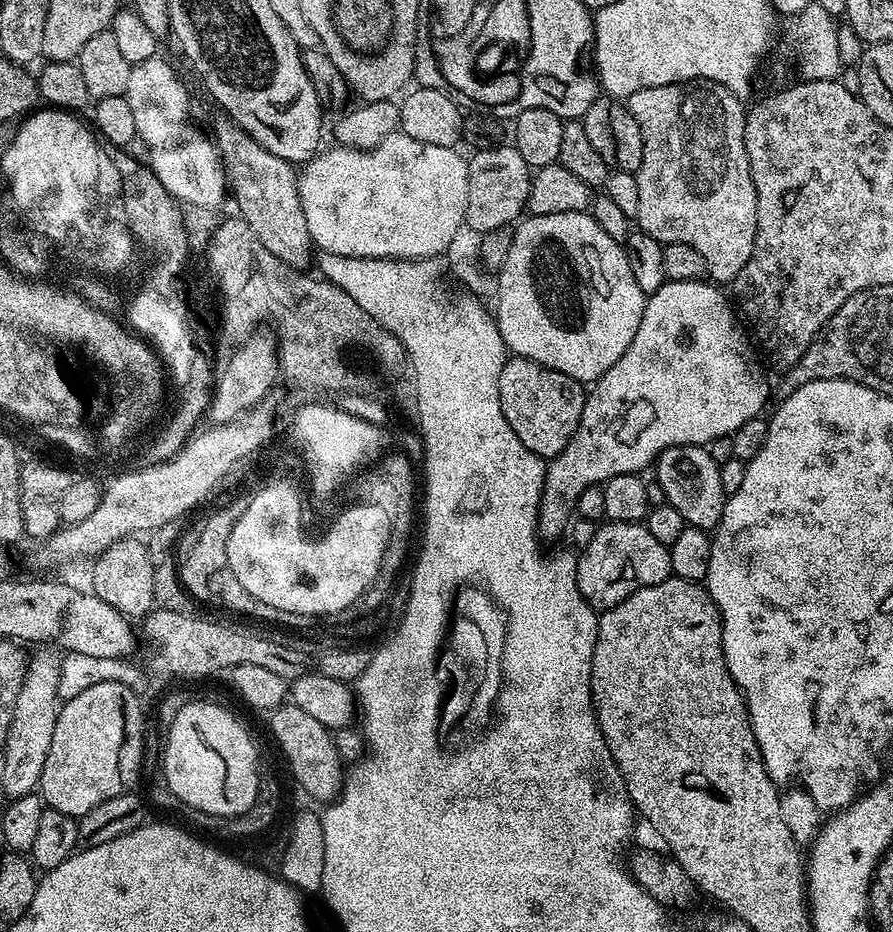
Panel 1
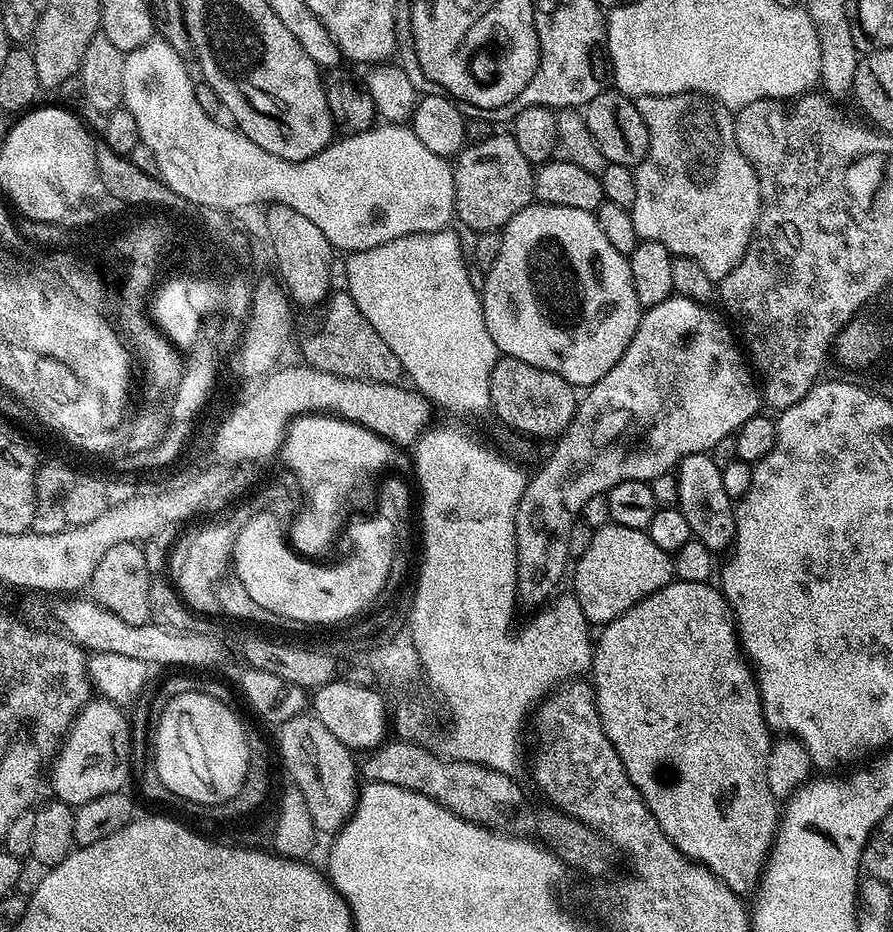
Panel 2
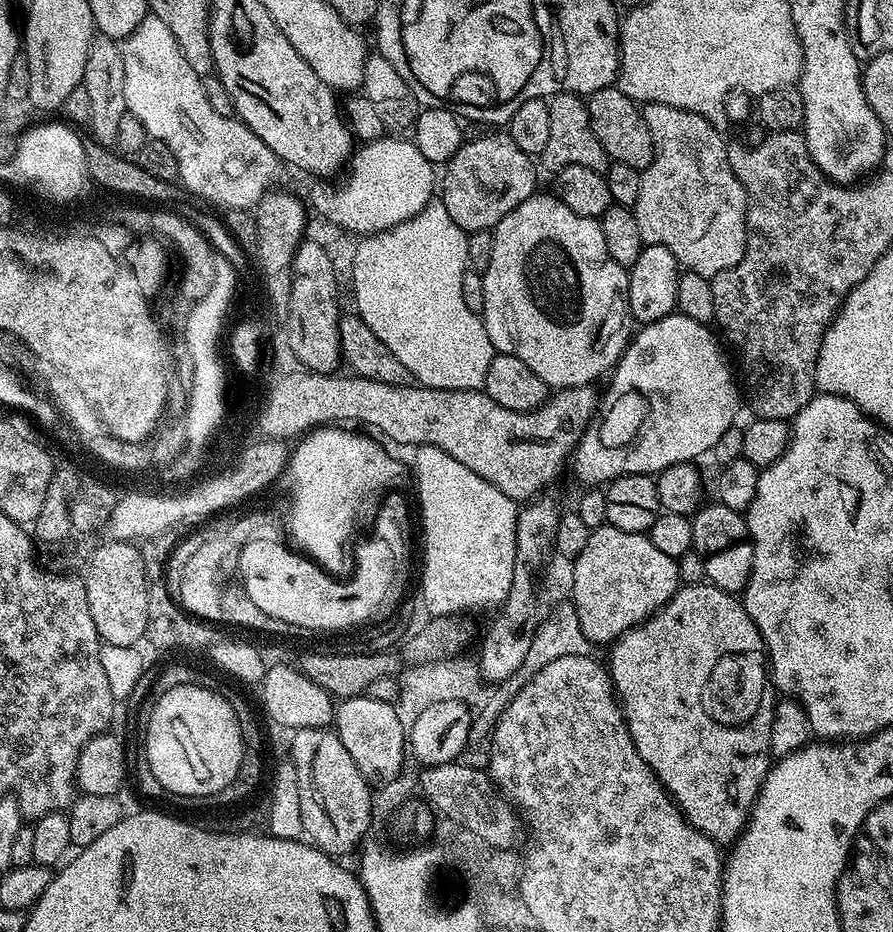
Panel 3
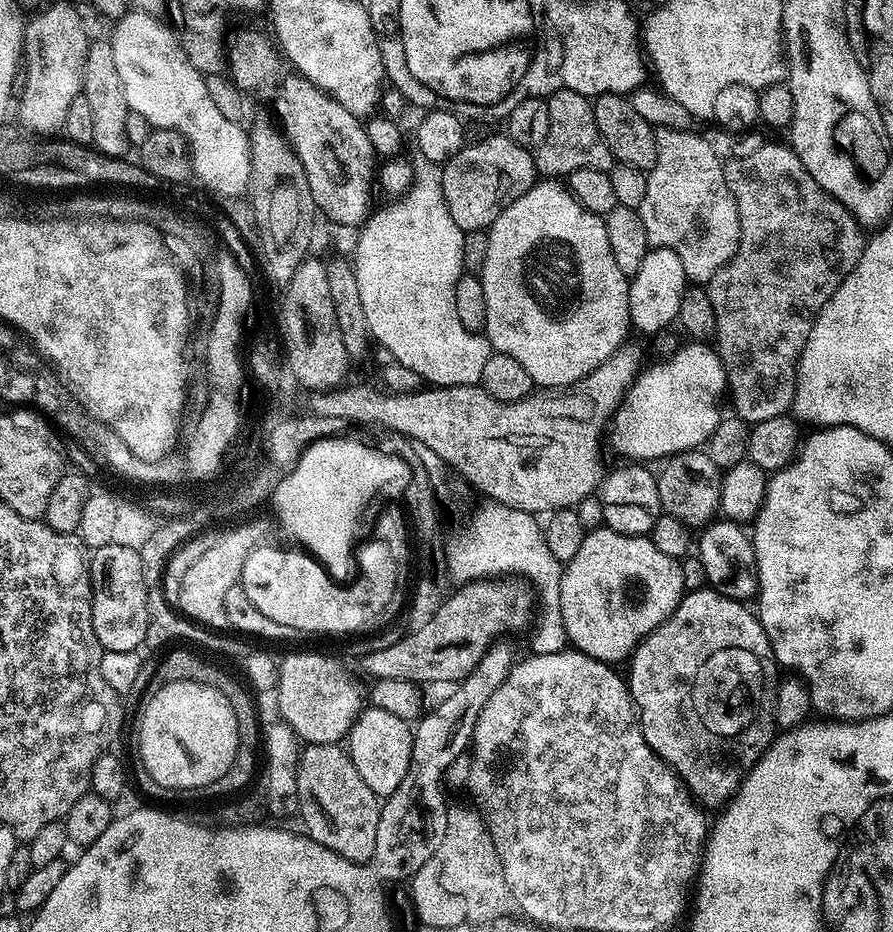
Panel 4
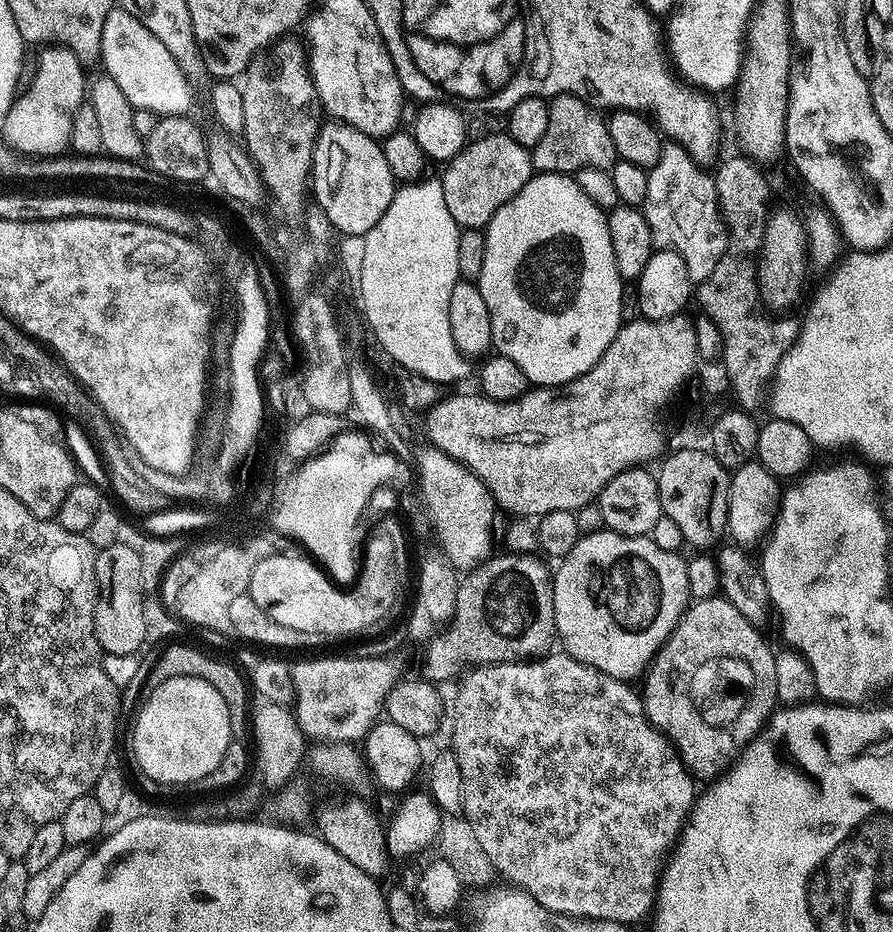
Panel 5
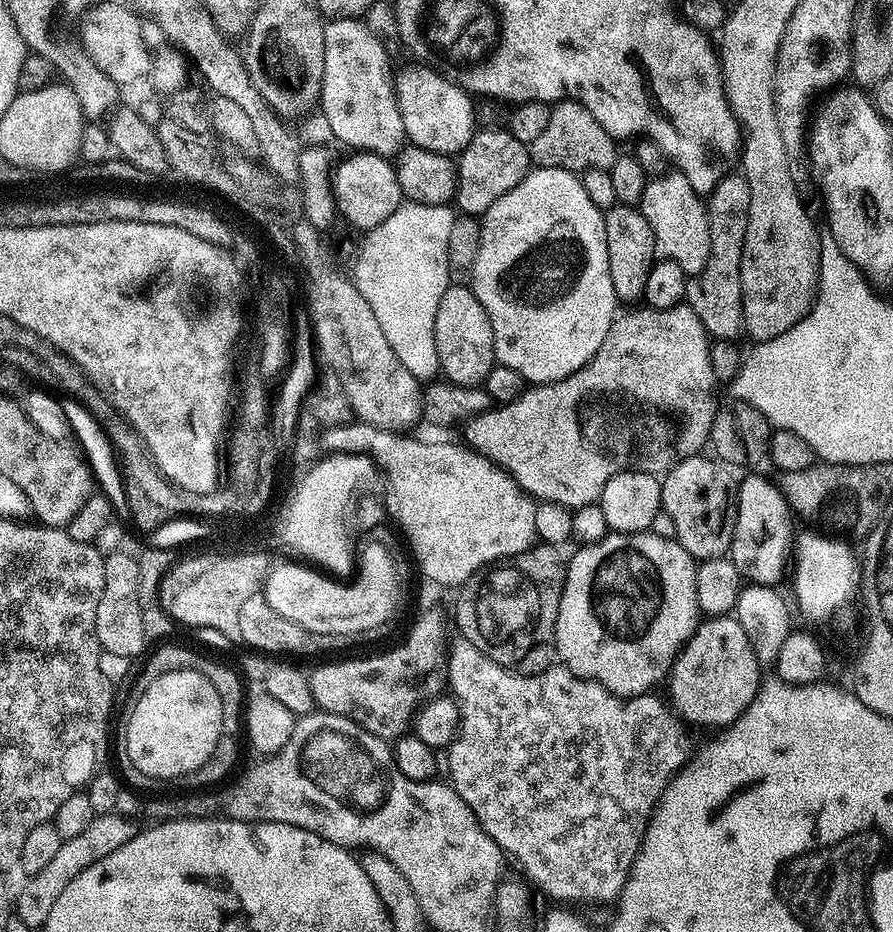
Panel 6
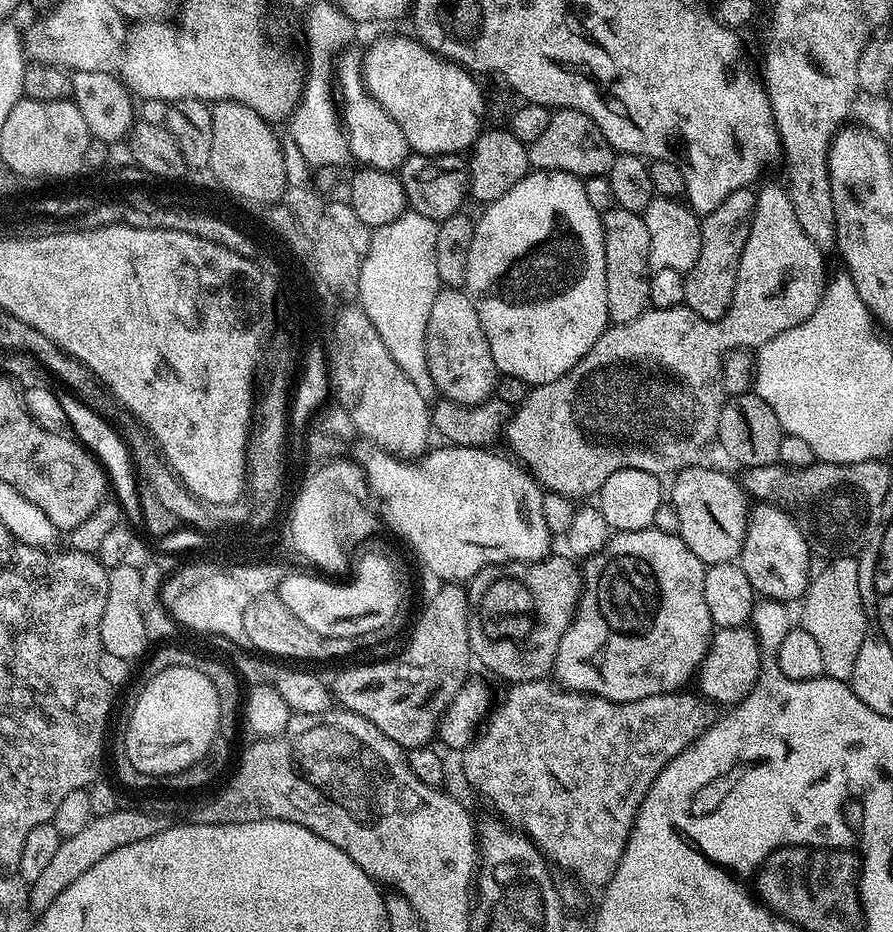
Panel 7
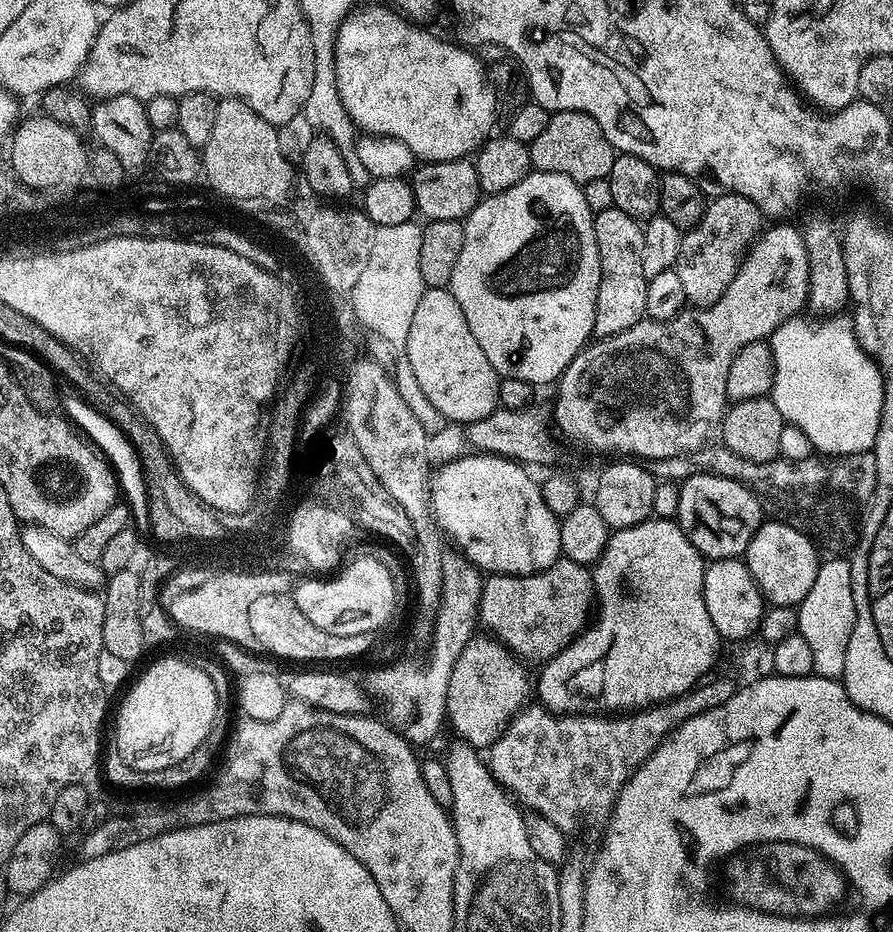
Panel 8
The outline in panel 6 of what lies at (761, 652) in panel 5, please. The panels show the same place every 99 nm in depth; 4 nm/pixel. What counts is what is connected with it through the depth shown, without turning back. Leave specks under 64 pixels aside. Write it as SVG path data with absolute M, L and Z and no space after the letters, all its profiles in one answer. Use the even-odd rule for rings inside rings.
M731 615L704 618L697 623L696 633L685 642L668 671L667 699L685 725L723 730L759 696L760 671L762 665L751 648L750 639L735 618Z

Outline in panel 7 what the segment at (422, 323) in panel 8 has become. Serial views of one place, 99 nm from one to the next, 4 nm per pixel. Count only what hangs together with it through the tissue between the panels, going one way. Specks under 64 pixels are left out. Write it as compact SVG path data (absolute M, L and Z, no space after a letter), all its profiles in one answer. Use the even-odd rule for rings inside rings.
M441 287L430 306L424 345L432 387L443 399L459 404L481 404L493 395L498 373L482 322L478 322L478 314L467 292Z

